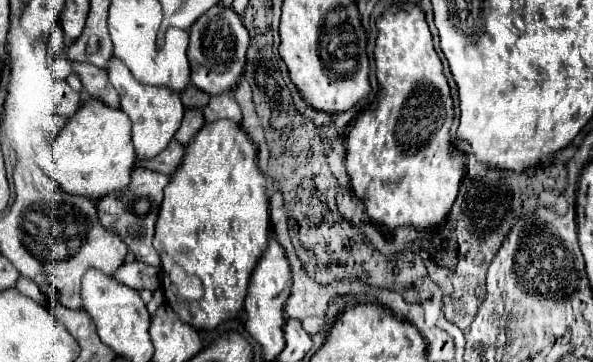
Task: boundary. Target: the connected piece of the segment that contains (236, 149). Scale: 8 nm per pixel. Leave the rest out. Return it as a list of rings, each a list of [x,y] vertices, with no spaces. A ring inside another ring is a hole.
[[[217,120],[203,124],[201,130],[185,146],[181,166],[171,174],[169,186],[165,186],[165,198],[155,222],[153,246],[161,256],[161,284],[167,304],[177,312],[177,316],[195,328],[215,328],[219,322],[235,316],[243,308],[247,294],[247,284],[251,272],[267,248],[267,234],[271,230],[269,220],[269,198],[265,176],[257,168],[257,148],[245,134],[241,124],[233,120]],[[173,270],[185,270],[189,276],[197,276],[203,284],[203,296],[199,300],[187,300],[179,296],[177,286],[171,280]]]

